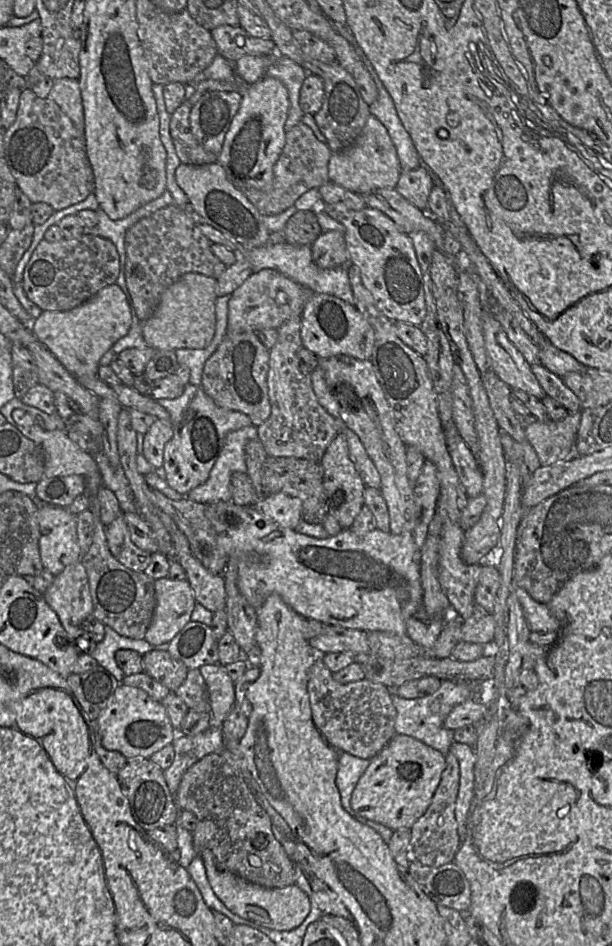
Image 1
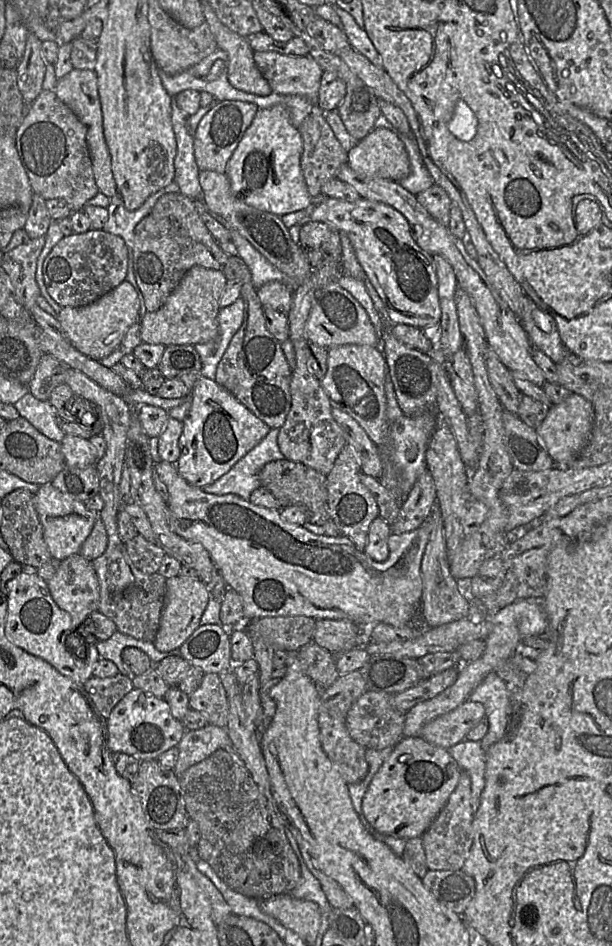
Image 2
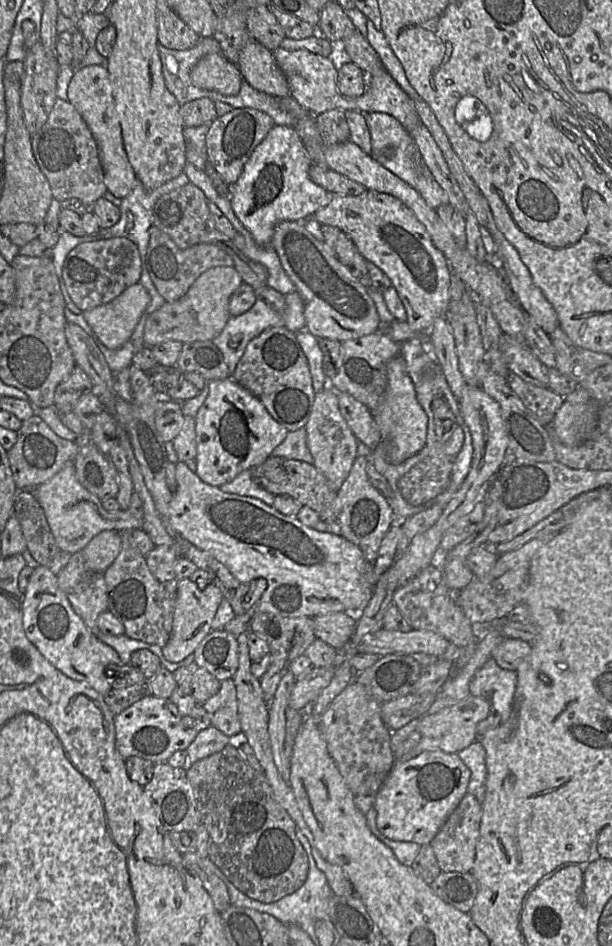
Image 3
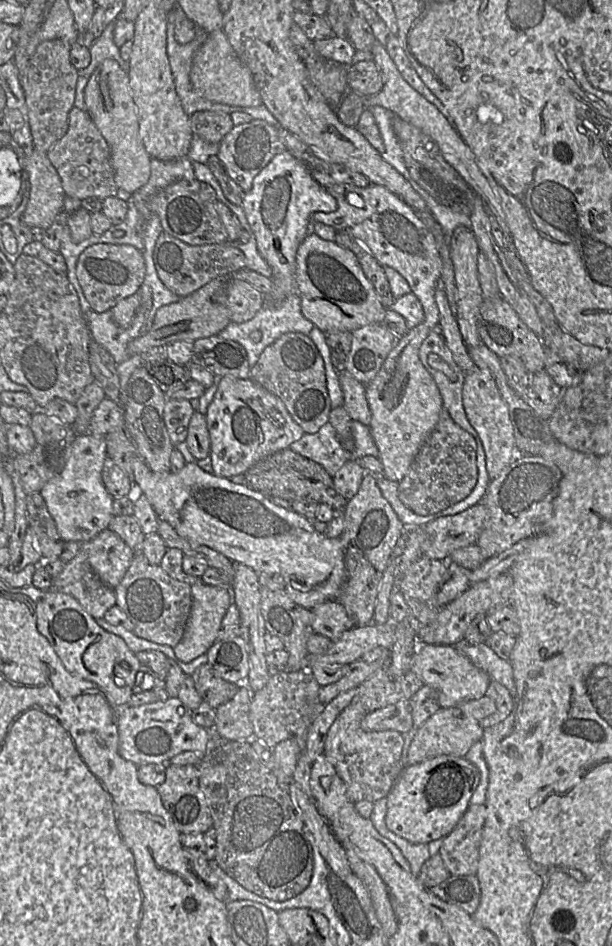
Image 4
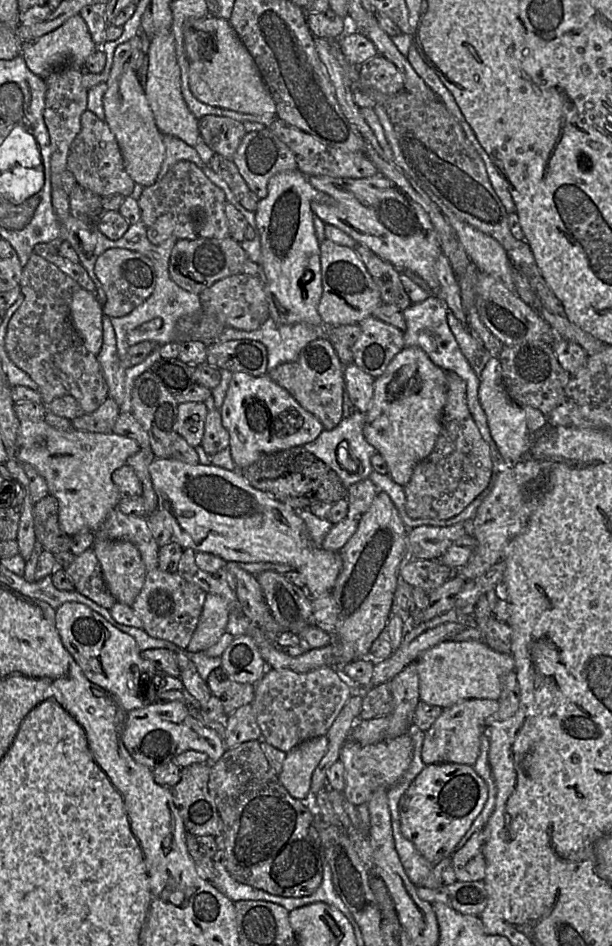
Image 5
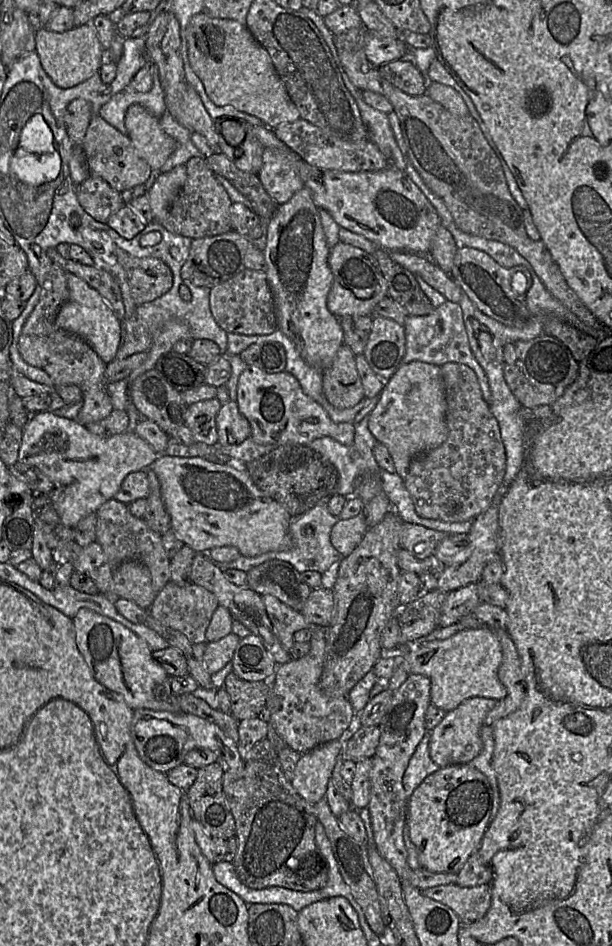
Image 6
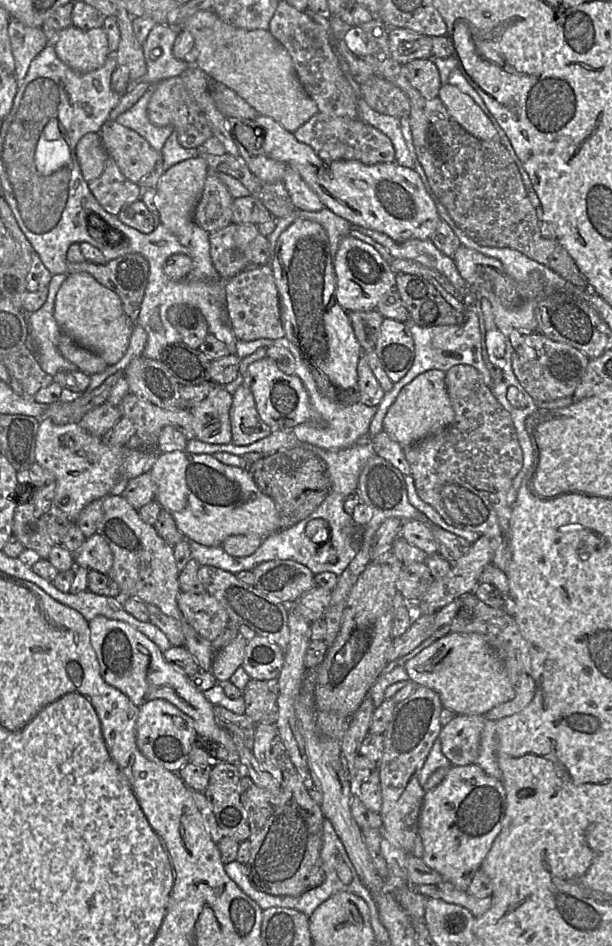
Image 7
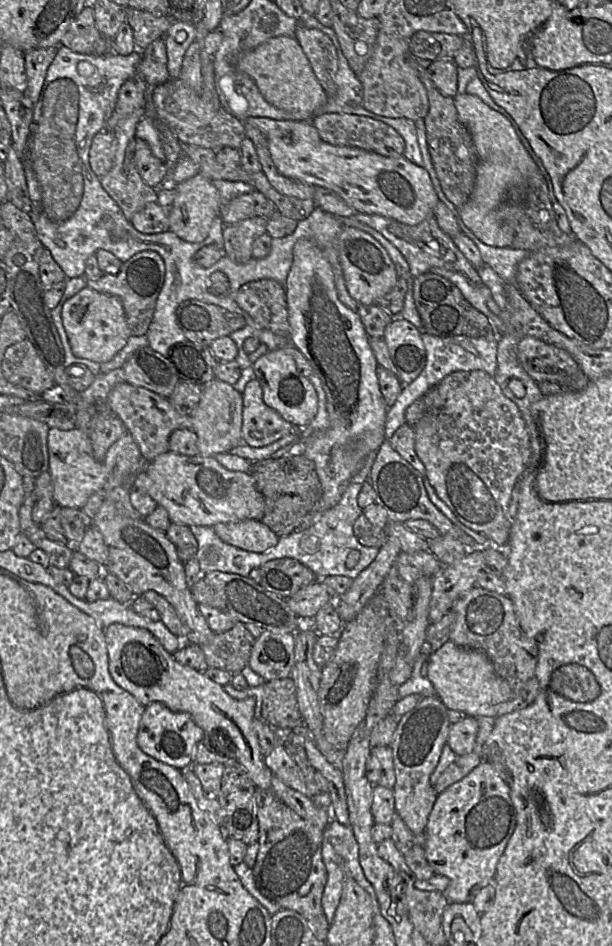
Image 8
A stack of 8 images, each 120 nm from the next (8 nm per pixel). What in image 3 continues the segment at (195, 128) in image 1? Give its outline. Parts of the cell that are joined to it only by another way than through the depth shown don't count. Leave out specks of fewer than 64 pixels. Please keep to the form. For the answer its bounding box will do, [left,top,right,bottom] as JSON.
[206,108,274,186]

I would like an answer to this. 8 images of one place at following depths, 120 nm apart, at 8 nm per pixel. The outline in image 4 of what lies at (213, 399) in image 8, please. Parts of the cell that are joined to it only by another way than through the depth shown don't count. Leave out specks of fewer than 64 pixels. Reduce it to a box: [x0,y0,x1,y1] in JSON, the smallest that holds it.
[164,400,196,446]

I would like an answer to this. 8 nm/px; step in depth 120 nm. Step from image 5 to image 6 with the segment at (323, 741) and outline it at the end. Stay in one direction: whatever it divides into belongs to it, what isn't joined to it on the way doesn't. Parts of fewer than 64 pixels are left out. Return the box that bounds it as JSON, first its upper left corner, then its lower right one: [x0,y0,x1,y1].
[291,740,343,804]

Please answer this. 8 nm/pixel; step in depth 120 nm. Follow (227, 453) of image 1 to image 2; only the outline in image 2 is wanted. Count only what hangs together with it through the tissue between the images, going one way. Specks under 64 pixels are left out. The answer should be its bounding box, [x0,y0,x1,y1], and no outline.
[201,429,285,500]

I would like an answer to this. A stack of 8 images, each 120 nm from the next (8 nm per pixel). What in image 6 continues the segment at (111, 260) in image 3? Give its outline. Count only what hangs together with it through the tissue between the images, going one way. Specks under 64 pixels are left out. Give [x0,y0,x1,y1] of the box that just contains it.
[116,249,173,304]

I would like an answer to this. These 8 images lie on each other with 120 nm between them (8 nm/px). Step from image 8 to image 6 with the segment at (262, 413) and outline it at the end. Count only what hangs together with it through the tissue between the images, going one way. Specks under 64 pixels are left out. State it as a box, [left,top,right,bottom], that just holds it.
[217,400,251,446]

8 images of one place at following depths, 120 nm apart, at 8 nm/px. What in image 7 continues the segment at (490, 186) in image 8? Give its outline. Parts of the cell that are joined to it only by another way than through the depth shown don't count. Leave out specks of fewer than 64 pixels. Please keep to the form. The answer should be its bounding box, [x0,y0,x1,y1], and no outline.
[438,84,500,142]

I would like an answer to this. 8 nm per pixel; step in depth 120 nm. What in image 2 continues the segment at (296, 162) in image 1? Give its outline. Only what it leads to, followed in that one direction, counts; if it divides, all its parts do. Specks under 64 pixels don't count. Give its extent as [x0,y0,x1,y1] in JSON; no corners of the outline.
[298,110,347,197]

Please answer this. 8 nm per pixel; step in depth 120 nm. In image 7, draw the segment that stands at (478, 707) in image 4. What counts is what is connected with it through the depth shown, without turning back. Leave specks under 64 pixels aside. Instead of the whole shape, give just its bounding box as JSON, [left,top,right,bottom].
[438,714,485,766]

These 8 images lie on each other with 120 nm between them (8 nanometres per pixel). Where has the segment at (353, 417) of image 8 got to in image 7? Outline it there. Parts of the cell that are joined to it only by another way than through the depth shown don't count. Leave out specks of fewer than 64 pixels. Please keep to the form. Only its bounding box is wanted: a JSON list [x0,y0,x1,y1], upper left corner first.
[269,219,364,403]

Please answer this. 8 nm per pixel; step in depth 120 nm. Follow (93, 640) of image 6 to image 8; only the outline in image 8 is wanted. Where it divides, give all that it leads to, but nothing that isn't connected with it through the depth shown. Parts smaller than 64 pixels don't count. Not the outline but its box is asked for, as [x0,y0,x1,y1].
[104,624,273,790]

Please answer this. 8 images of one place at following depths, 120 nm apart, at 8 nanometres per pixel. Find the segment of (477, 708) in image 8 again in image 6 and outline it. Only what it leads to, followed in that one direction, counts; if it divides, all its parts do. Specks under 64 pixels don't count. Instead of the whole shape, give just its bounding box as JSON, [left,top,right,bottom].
[371,627,507,712]

